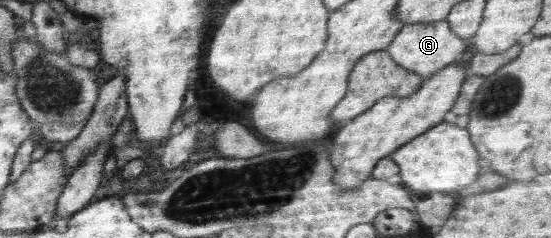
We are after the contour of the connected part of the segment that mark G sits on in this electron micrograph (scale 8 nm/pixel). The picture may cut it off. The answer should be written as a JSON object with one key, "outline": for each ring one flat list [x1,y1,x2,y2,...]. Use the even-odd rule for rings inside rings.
{"outline":[[440,20,439,22,418,22,405,25,394,36,386,50,399,66,414,72,423,80,462,58,462,54,468,48,469,43,453,32,446,20]]}

